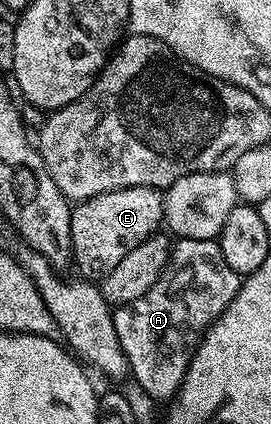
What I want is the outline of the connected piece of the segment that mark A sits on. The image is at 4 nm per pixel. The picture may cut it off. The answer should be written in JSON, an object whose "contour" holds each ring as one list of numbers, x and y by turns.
{"contour":[[180,237,173,242,170,257,151,289,135,302,113,310,116,335,130,364,130,373,152,400,169,402,177,394,203,335,215,319,225,311,228,303,236,299,242,283,243,278,239,273,232,271,232,267,224,263,224,255,217,240]]}

